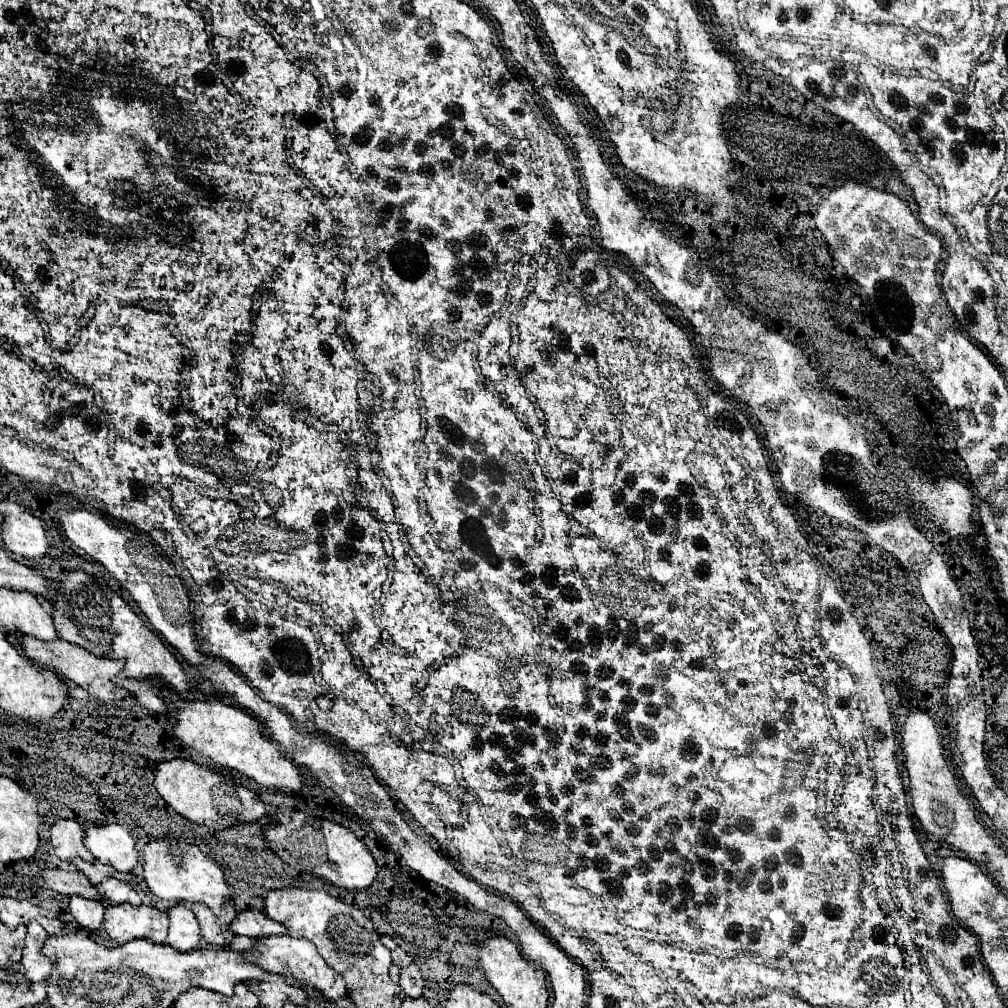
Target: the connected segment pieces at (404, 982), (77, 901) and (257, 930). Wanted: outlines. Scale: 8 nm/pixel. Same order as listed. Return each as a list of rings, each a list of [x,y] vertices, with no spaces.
[[[409,965],[407,969],[401,969],[401,979],[399,985],[403,987],[405,995],[411,999],[421,997],[421,989],[423,989],[423,979],[421,979],[421,971],[417,965]]]
[[[71,897],[69,907],[71,907],[71,915],[81,927],[89,931],[101,929],[105,921],[105,905],[101,901],[85,899],[85,897]]]
[[[247,909],[243,913],[239,913],[229,929],[235,935],[249,935],[249,937],[269,937],[269,935],[287,935],[285,927],[281,927],[281,923],[269,919],[265,913],[257,911],[257,909]]]

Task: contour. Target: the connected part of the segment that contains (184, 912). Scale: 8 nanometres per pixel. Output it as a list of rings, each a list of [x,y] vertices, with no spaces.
[[[175,905],[169,911],[169,937],[167,943],[177,951],[191,951],[201,941],[199,921],[185,905]]]

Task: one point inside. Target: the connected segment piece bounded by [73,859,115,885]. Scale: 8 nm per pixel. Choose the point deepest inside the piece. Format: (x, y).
(96, 872)

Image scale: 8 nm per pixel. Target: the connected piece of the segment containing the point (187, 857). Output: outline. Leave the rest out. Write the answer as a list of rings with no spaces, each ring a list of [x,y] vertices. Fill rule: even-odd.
[[[157,839],[143,847],[143,877],[153,895],[163,901],[175,901],[185,905],[203,903],[219,915],[225,901],[231,901],[231,887],[225,879],[223,867],[203,853],[197,845],[181,845],[177,841]]]

